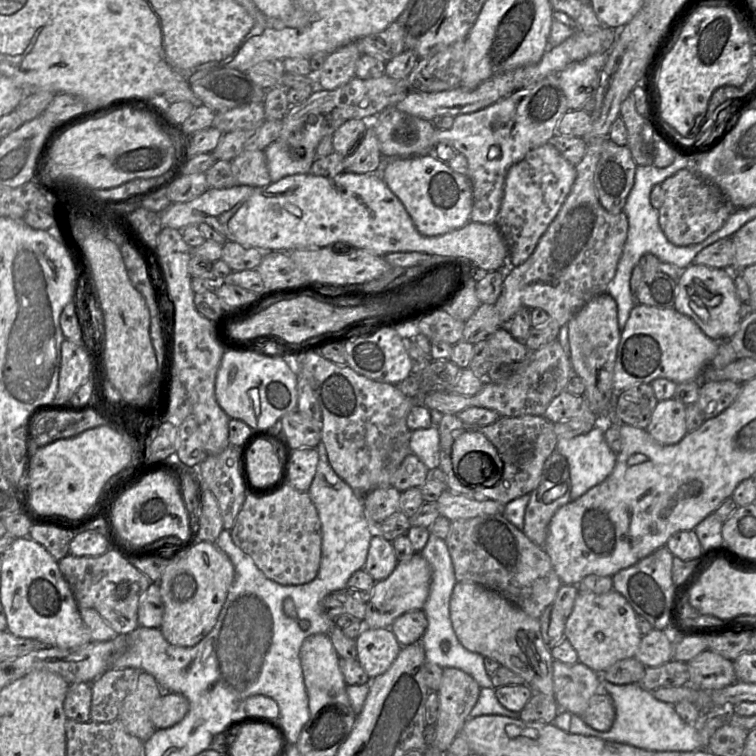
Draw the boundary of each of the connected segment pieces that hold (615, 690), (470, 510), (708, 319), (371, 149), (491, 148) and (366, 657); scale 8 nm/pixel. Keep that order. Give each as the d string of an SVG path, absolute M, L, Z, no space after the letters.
M601 680L597 693L606 693L613 700L615 720L608 731L595 730L588 726L581 717L561 710L553 720L553 724L571 734L594 736L648 751L685 752L700 749L698 725L685 723L675 711L674 705L657 700L652 692L638 684L615 685L606 680Z
M446 489L436 500L440 516L450 521L468 519L484 514L502 513L505 505L495 500L477 501Z
M690 264L681 271L677 280L677 297L673 307L690 317L701 330L715 341L731 339L741 323L740 300L734 284L733 269L710 268Z
M369 124L362 136L360 144L344 159L345 171L364 174L378 173L382 154L374 128Z
M551 74L488 107L455 116L448 130L434 129L433 153L436 144L444 142L467 159L466 177L472 187L470 221L495 224L509 168L521 161L532 149L546 144L556 134L559 120L569 111L558 79L558 74Z
M363 628L355 641L357 659L371 679L386 672L402 648L390 628Z

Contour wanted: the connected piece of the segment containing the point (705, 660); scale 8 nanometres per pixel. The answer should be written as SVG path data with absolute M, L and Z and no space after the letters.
M706 650L688 663L690 685L703 689L721 689L737 681L733 662L711 650Z

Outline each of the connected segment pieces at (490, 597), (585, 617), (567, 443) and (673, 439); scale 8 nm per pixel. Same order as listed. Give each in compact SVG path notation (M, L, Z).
M468 581L457 582L453 588L450 619L457 639L465 649L496 660L522 677L533 692L554 696L554 659L543 641L539 619L531 618L499 593Z
M613 589L604 594L579 591L565 622L564 636L577 652L578 662L602 674L617 661L635 656L643 636L637 616L626 598Z
M606 423L595 425L589 432L572 438L558 438L555 450L562 454L569 466L571 482L571 500L576 500L595 485L603 482L612 472L617 453L612 451L605 441Z
M674 397L658 401L645 429L660 444L678 443L688 433L686 405Z

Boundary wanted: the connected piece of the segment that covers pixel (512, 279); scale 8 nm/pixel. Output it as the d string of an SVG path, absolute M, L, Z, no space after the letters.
M596 138L587 144L582 160L575 166L576 179L566 200L529 258L514 267L504 278L501 293L494 306L506 325L522 308L541 308L560 326L567 324L575 312L592 297L606 292L613 279L628 235L628 218L622 212L611 214L599 202L595 188L595 171L607 138Z

